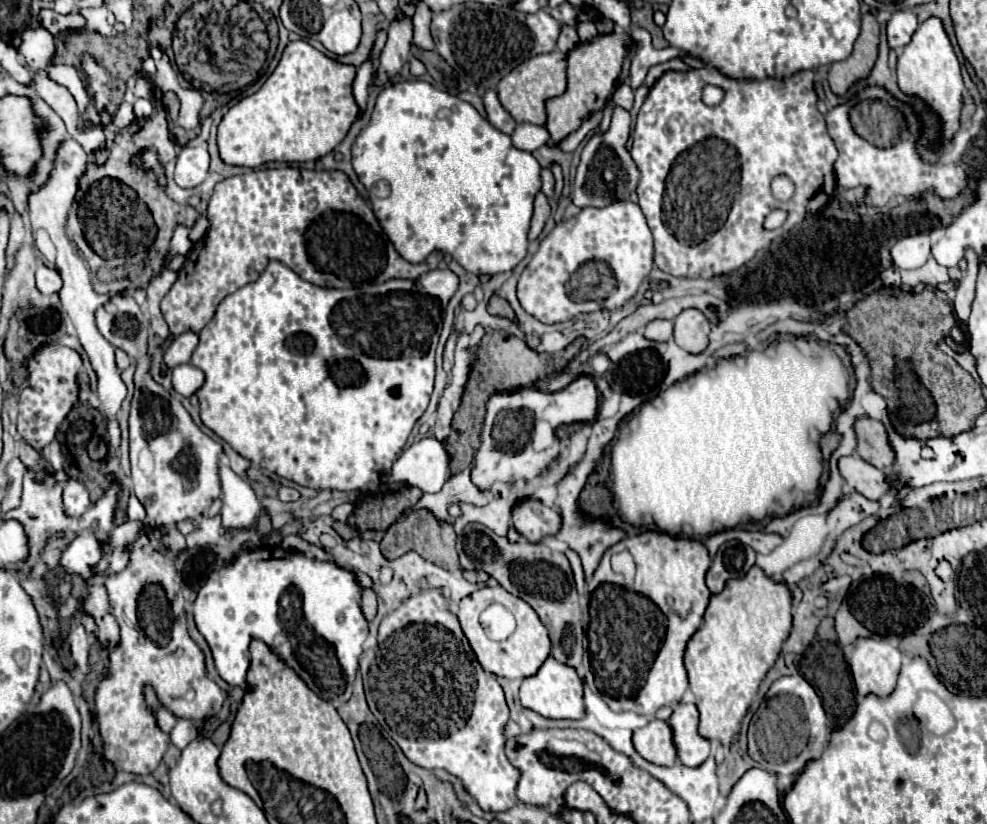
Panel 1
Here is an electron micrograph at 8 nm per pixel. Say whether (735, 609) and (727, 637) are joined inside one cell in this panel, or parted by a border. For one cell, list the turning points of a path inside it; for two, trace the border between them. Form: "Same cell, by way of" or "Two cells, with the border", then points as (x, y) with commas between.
Same cell, by way of (730, 623)

